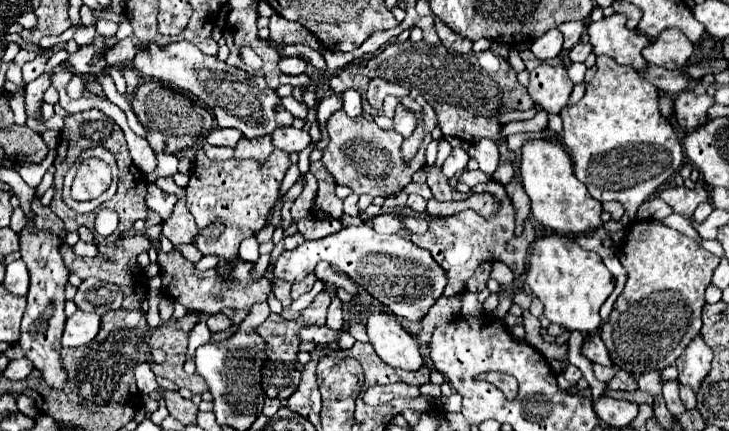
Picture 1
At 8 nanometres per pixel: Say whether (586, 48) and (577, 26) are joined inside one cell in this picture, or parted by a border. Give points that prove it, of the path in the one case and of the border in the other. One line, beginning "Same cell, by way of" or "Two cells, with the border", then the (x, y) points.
Two cells, with the border (565, 56), (572, 50), (572, 47), (574, 47), (576, 43), (580, 42)

